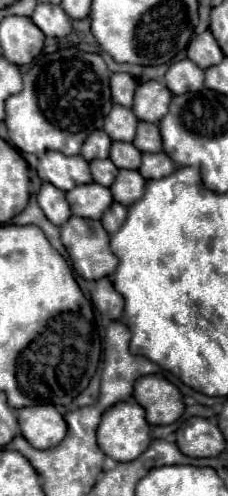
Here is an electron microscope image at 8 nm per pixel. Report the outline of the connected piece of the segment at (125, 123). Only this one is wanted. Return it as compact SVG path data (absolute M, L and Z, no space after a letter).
M114 105L108 113L108 119L104 121L104 131L112 141L132 141L136 135L138 119L132 109Z

